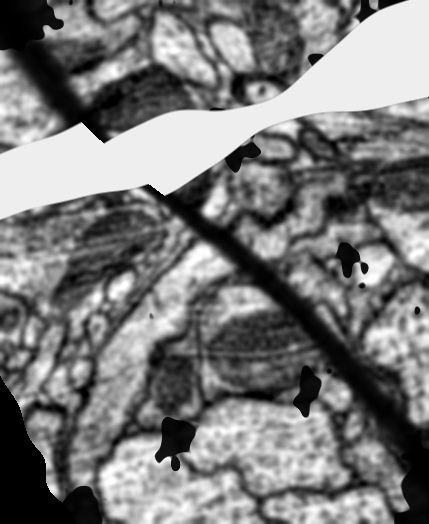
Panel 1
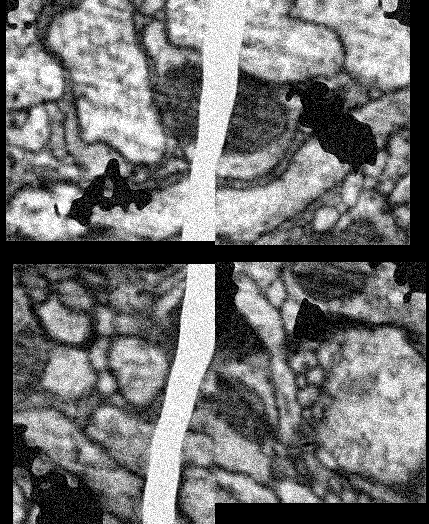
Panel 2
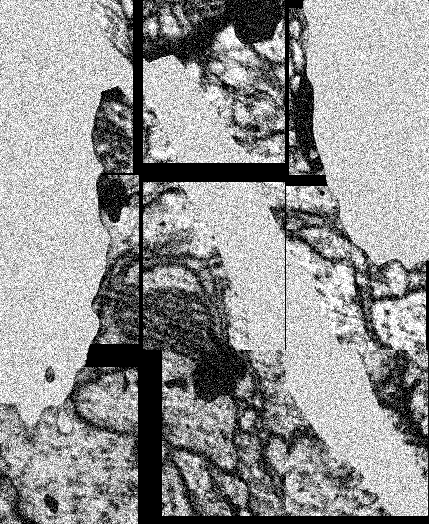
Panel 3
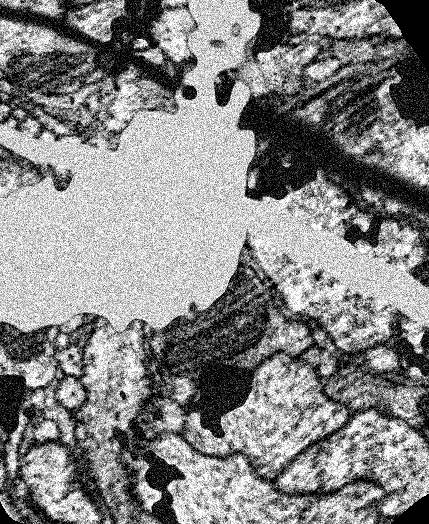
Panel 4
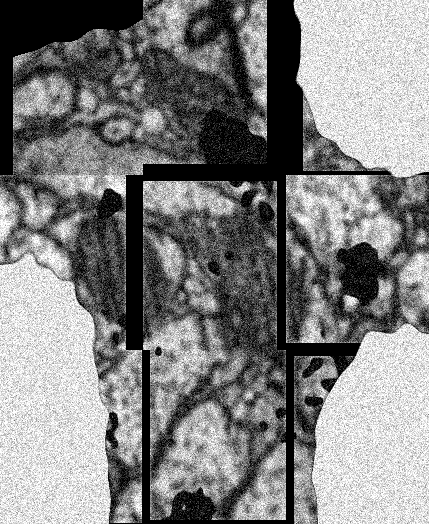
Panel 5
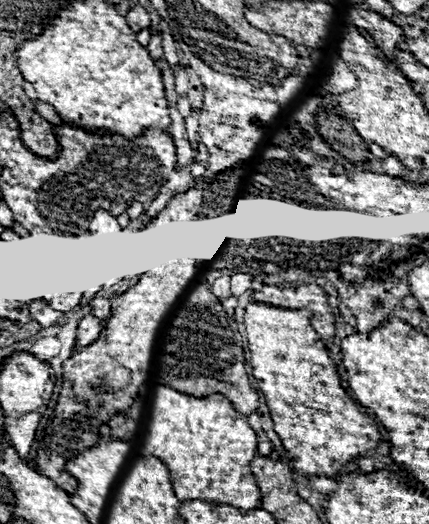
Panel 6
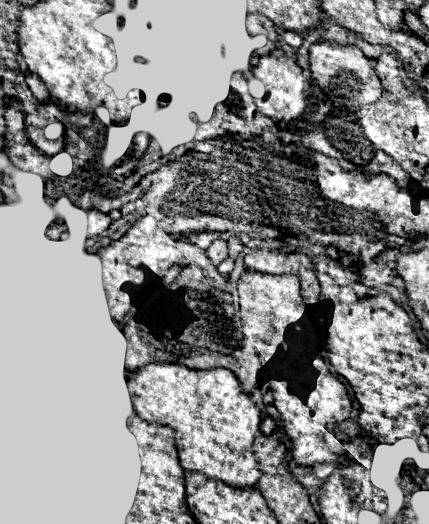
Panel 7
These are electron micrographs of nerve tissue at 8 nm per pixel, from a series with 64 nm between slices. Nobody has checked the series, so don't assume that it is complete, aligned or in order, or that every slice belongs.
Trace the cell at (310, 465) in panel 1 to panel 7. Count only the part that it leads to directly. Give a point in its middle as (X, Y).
(216, 423)

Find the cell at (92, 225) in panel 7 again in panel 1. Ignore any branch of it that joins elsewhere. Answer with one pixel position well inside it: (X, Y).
(120, 287)

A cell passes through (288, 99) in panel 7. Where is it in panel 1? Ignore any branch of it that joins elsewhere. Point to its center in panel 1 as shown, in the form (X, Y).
(178, 52)

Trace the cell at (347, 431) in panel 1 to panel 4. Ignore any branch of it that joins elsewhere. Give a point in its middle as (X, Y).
(326, 365)

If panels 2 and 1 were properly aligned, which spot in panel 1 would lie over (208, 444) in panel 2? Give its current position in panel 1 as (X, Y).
(105, 16)

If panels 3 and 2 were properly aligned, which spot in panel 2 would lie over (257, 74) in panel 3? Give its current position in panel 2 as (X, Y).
(158, 319)

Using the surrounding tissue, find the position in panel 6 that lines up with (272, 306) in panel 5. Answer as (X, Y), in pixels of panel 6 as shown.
(274, 191)

